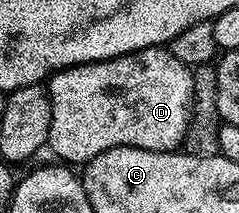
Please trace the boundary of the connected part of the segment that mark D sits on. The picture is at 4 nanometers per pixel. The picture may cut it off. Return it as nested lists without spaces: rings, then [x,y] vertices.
[[[161,46],[133,50],[131,54],[103,62],[68,66],[51,74],[48,79],[48,93],[52,104],[48,150],[58,157],[55,159],[66,164],[89,164],[96,156],[100,156],[100,152],[111,150],[114,146],[135,146],[161,154],[177,151],[183,145],[195,91],[191,67],[176,60],[169,48]]]

